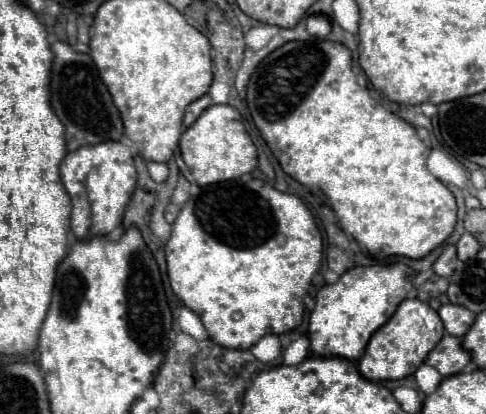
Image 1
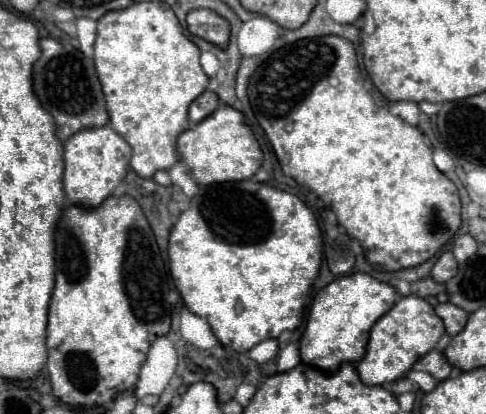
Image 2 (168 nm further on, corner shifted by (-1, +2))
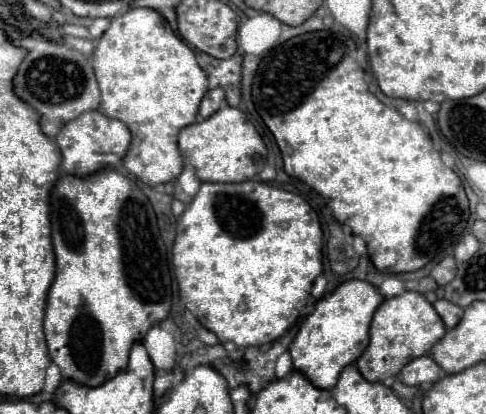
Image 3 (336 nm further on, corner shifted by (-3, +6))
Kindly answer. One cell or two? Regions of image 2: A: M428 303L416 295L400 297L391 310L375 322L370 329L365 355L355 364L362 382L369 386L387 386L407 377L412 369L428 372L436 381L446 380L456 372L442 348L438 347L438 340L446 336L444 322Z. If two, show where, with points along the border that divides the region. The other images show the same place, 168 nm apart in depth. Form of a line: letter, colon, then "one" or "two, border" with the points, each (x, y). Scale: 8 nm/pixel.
A: two, border (438, 347), (431, 349), (423, 355), (412, 366), (413, 368)

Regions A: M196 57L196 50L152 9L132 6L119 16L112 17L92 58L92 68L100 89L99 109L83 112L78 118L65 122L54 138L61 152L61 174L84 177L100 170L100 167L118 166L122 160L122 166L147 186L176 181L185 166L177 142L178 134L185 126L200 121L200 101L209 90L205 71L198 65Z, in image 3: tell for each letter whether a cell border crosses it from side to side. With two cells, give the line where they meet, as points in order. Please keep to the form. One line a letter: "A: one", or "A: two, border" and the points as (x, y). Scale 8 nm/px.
A: two, border (98, 109), (109, 117), (119, 119), (129, 130), (130, 141), (122, 159)

